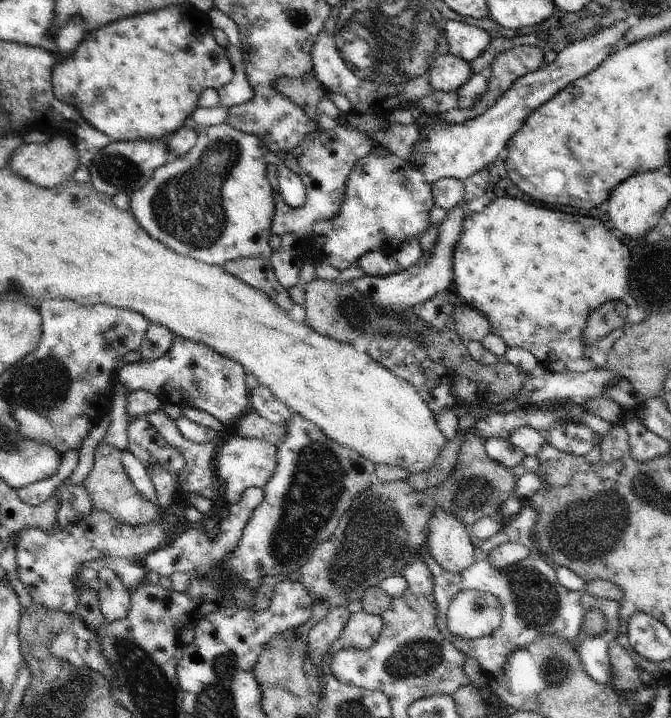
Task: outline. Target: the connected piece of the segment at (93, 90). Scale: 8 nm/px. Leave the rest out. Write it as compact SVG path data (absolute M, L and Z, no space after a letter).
M190 3L180 4L180 6L166 6L164 10L158 10L158 12L136 14L136 16L118 20L118 22L110 22L110 24L102 26L100 30L88 32L86 38L80 42L78 50L72 52L68 58L60 60L60 58L56 56L54 72L52 74L54 97L60 100L60 102L64 102L64 104L70 104L70 106L78 108L78 112L82 114L82 118L84 118L90 126L94 126L96 130L106 134L106 137L110 138L111 143L114 141L150 140L150 142L152 142L160 139L165 140L189 122L190 117L194 114L196 108L198 108L198 98L200 98L200 94L202 94L204 90L215 89L218 91L223 86L229 84L236 74L230 58L226 55L225 48L218 46L215 42L212 30L213 27L208 13L201 12Z

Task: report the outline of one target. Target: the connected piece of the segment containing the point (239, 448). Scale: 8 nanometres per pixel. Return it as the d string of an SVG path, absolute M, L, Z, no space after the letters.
M234 436L223 441L215 459L217 478L226 484L226 498L229 503L236 504L242 498L242 492L251 487L263 488L270 482L276 469L277 447L258 438Z

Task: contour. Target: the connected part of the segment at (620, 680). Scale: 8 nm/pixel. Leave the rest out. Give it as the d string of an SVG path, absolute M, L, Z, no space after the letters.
M616 640L610 642L608 657L615 681L610 684L611 687L620 692L632 692L643 685L640 681L640 670L631 658L630 651L626 651Z

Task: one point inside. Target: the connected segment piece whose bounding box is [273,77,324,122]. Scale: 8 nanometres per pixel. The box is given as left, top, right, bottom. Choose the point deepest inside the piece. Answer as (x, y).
(307, 94)

